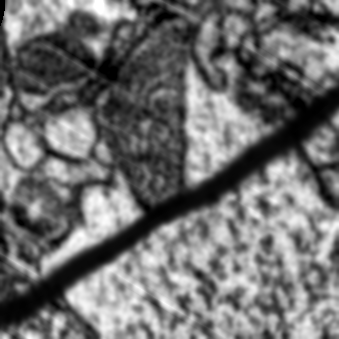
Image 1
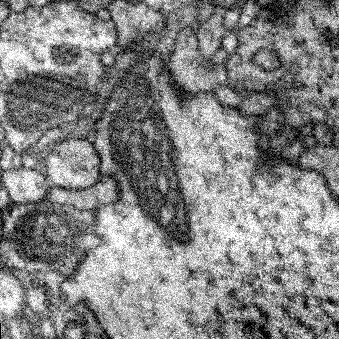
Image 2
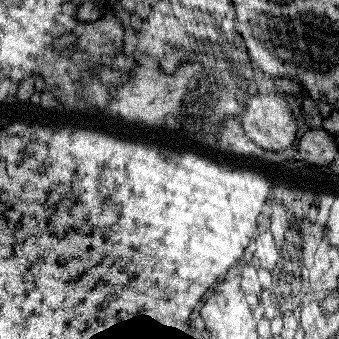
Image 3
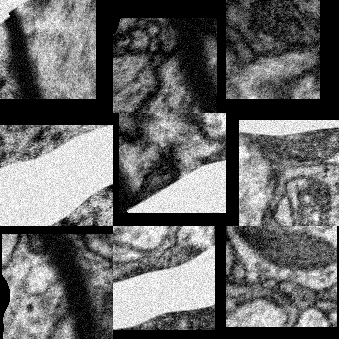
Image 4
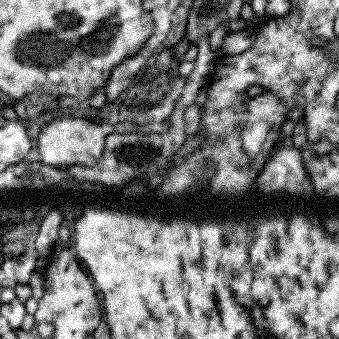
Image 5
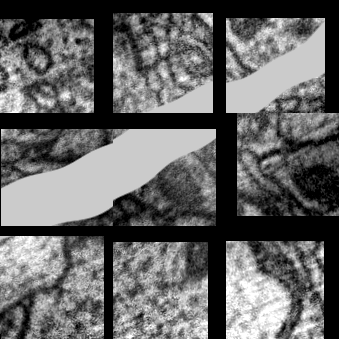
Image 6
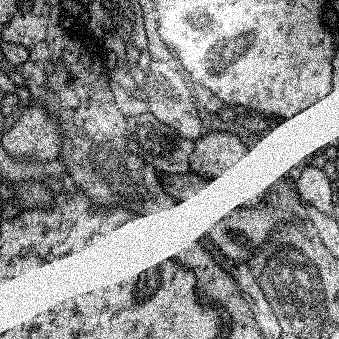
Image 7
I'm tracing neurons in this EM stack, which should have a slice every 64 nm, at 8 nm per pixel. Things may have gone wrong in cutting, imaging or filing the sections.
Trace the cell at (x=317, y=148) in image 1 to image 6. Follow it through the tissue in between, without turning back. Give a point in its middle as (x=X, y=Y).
(x=80, y=138)

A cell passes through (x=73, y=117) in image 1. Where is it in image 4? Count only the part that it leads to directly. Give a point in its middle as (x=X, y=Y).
(x=255, y=322)

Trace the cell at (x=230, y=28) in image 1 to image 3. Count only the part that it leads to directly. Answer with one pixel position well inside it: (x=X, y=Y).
(x=131, y=0)

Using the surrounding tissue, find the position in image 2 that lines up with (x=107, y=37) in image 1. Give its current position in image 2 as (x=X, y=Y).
(x=86, y=62)

